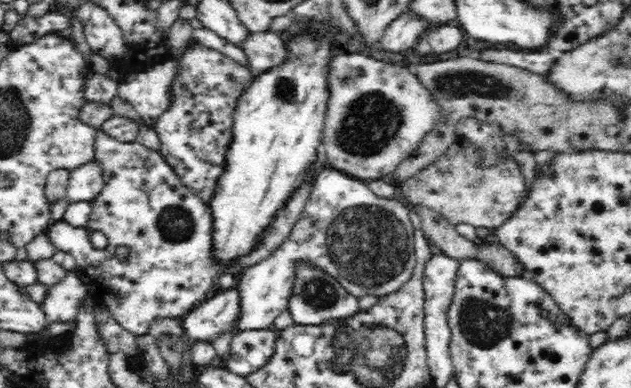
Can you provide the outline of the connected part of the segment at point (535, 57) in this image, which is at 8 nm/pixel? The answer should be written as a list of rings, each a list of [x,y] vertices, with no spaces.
[[[499,51],[499,55],[483,55],[479,53],[479,57],[483,62],[493,64],[503,64],[507,66],[515,66],[525,69],[531,73],[545,75],[551,67],[553,67],[554,59],[551,59],[549,51]]]

